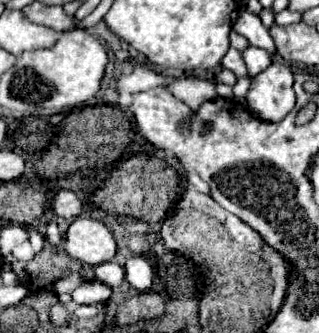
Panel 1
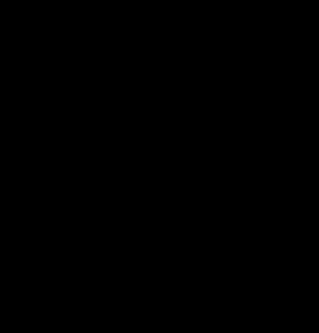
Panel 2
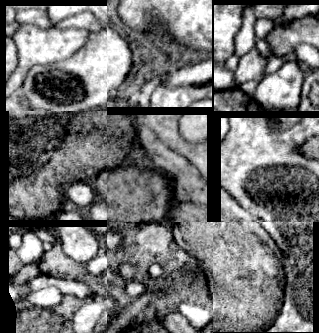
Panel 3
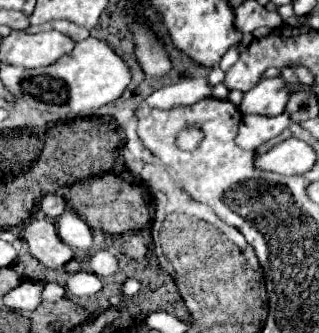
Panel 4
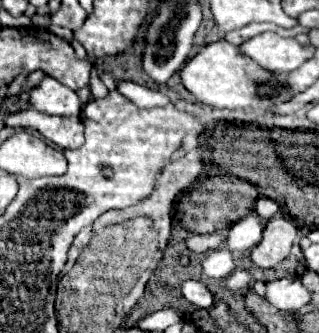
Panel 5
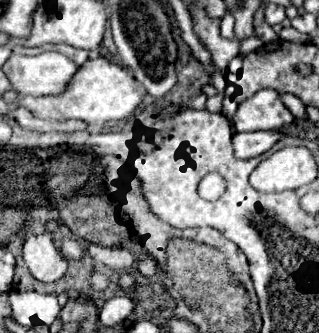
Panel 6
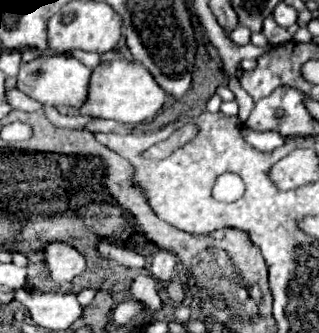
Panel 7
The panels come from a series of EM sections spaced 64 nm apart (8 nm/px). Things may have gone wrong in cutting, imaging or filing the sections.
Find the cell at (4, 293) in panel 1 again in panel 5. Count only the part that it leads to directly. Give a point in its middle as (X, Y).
(286, 294)

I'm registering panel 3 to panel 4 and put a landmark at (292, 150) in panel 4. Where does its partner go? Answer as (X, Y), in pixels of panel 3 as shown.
(314, 140)

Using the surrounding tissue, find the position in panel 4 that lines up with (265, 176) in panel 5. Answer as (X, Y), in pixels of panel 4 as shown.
(53, 176)

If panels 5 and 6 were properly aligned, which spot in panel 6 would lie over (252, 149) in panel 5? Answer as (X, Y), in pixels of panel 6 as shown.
(64, 166)

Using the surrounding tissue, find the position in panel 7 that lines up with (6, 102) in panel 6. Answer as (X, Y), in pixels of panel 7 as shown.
(20, 104)

